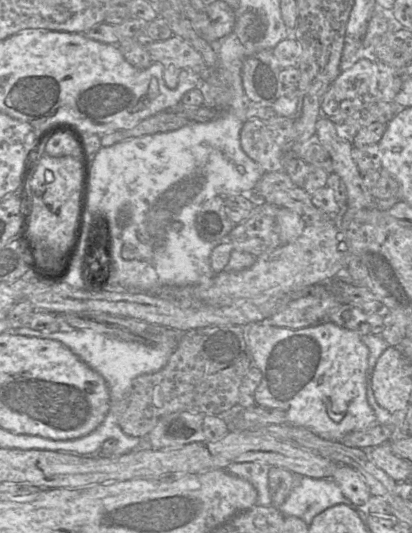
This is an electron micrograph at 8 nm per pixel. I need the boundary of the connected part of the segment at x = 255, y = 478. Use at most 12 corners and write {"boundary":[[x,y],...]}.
{"boundary":[[234,463],[225,469],[250,482],[259,506],[271,506],[270,466]]}

